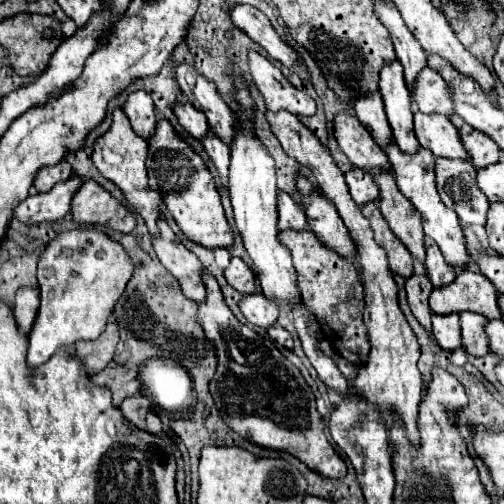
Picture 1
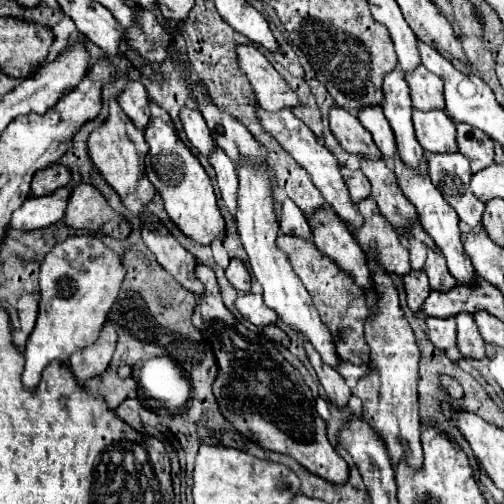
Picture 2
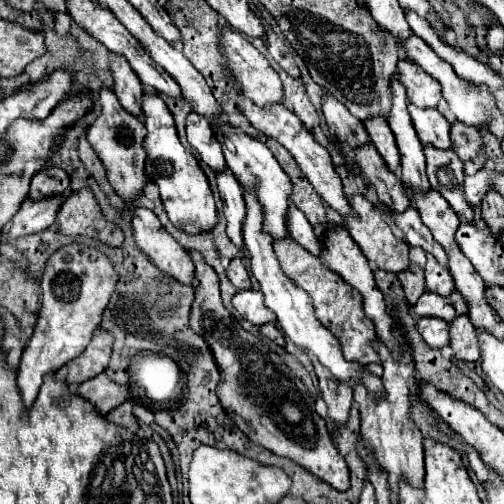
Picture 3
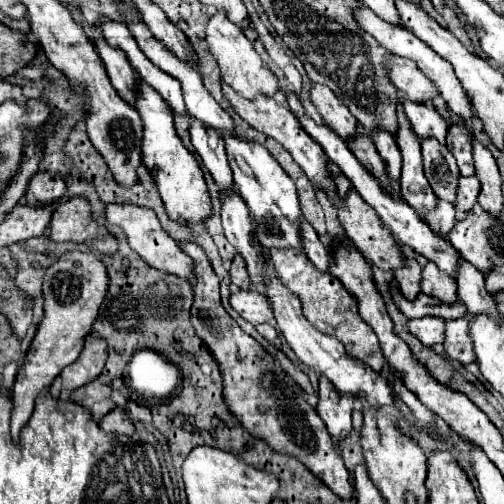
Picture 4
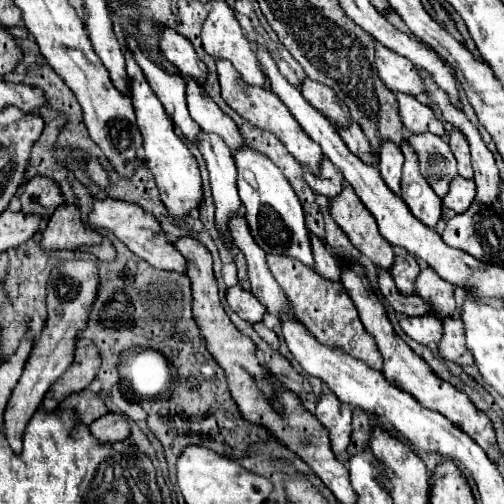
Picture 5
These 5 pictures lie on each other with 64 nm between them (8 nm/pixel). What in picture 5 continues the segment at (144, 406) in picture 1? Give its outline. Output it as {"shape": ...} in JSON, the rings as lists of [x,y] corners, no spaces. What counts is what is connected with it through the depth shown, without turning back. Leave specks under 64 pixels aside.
{"shape":[[[110,412],[108,416],[102,416],[94,424],[90,424],[90,428],[92,428],[92,434],[102,442],[104,440],[116,442],[116,440],[124,440],[124,438],[130,436],[128,420],[122,414],[116,414],[116,412]]]}

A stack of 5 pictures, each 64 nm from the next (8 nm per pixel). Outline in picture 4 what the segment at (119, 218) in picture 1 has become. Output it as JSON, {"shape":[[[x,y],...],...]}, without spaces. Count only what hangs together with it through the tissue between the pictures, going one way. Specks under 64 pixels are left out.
{"shape":[[[74,196],[54,208],[50,222],[50,240],[54,242],[90,242],[102,254],[114,254],[118,240],[90,218],[90,202],[84,196]]]}

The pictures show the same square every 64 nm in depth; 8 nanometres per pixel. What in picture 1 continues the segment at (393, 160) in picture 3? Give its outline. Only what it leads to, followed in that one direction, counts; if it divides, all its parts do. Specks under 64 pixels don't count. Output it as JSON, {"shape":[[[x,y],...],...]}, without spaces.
{"shape":[[[368,92],[368,96],[360,96],[354,104],[354,112],[362,126],[370,132],[370,136],[380,144],[380,148],[386,148],[392,142],[392,128],[384,114],[384,104],[380,92]]]}

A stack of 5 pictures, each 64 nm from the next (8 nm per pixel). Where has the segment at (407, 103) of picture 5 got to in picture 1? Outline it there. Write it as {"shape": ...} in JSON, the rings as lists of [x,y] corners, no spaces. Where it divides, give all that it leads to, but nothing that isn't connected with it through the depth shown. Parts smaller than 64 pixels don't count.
{"shape":[[[416,112],[414,130],[416,130],[416,138],[418,138],[420,146],[432,150],[434,156],[470,160],[470,156],[460,140],[458,128],[446,116]]]}

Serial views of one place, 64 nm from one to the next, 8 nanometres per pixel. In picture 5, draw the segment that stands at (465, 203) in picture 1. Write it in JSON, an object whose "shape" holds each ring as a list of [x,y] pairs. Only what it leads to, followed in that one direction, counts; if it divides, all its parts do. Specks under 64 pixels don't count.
{"shape":[[[430,132],[408,136],[410,144],[420,156],[420,172],[434,188],[434,192],[444,198],[448,194],[448,184],[458,176],[456,158],[448,148],[448,142]]]}

